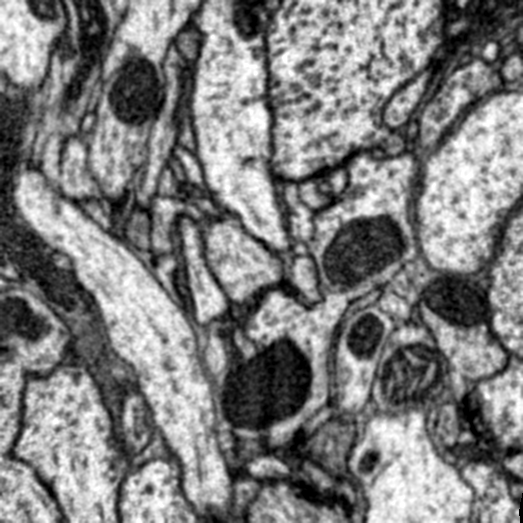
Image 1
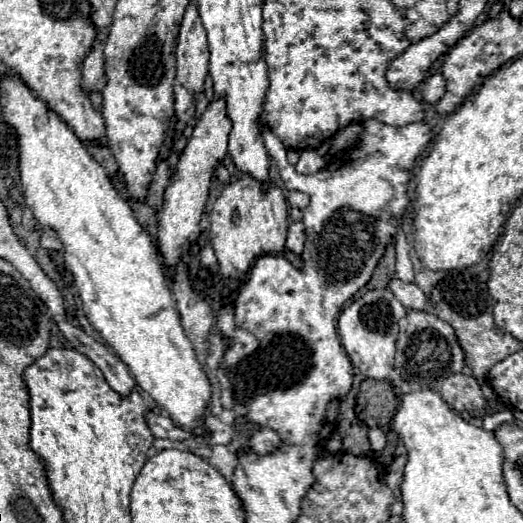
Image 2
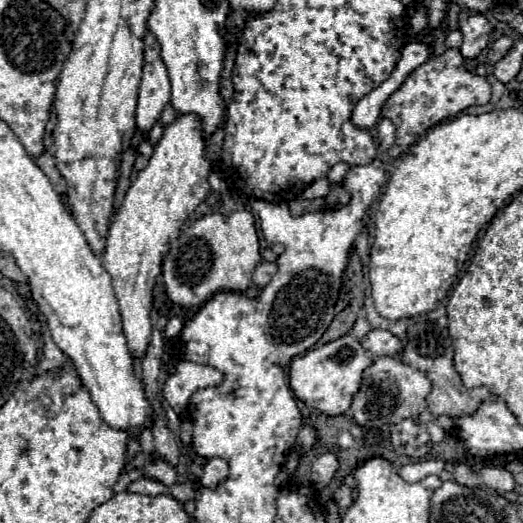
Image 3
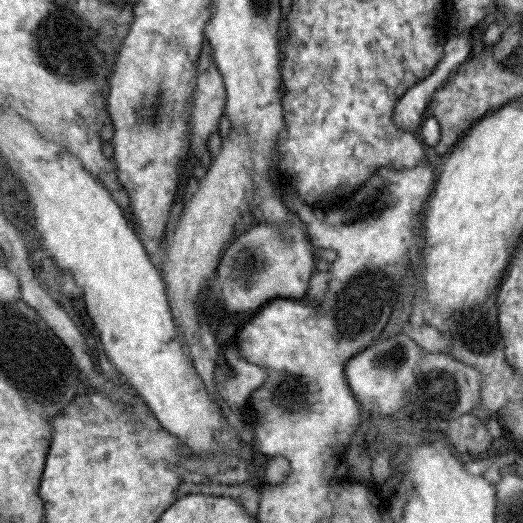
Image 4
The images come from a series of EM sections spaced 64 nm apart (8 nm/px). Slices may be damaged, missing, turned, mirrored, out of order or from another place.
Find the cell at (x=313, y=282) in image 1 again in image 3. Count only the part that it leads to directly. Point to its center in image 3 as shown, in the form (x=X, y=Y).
(x=265, y=272)

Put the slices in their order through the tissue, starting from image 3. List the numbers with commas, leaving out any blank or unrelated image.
3, 4, 2, 1

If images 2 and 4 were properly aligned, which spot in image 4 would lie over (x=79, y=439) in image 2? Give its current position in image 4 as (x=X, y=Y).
(x=91, y=484)

